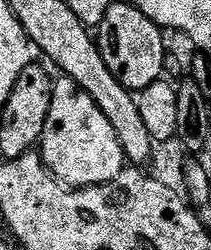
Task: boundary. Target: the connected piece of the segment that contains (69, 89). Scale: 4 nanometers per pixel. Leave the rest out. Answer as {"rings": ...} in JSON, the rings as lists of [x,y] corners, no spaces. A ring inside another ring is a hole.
{"rings":[[[61,76],[53,85],[53,101],[51,110],[47,110],[39,151],[49,173],[73,190],[111,182],[127,166],[123,146],[119,146],[111,122],[70,76]]]}

